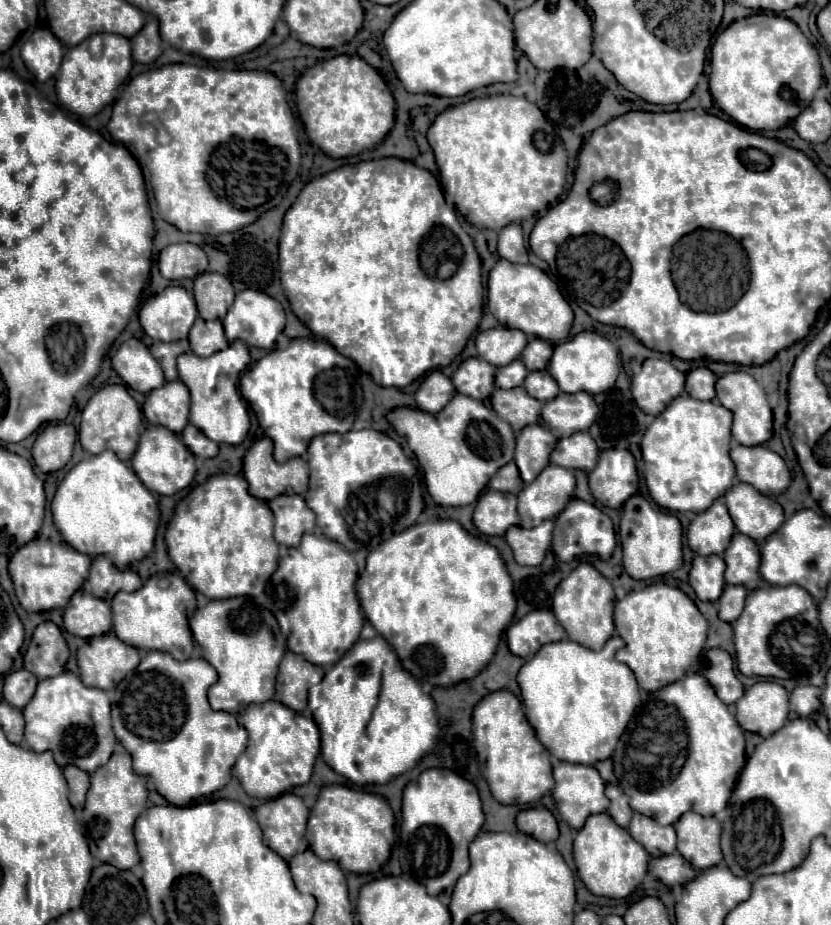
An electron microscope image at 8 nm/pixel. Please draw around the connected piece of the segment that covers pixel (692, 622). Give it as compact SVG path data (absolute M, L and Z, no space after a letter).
M659 582L639 592L629 592L615 604L615 630L625 640L625 648L617 652L617 660L625 662L635 672L643 690L657 692L665 684L681 680L699 658L709 624L683 590Z

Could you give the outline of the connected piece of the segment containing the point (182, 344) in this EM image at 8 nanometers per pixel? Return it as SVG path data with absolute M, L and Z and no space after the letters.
M179 340L179 342L153 342L151 354L157 358L157 362L163 368L163 374L167 380L177 380L177 356L191 352L189 340Z

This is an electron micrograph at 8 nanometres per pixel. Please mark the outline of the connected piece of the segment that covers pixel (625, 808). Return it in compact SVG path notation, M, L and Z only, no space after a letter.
M607 784L607 798L609 798L609 808L607 812L613 816L613 820L617 820L617 824L621 824L621 828L627 828L633 810L629 806L629 796L625 796L625 792L621 792L619 786L615 784Z

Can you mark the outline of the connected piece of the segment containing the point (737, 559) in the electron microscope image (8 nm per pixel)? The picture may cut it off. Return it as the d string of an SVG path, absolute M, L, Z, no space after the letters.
M739 532L733 536L733 544L725 552L725 580L727 584L741 584L747 590L757 588L759 582L759 562L761 550L749 536L741 536Z

